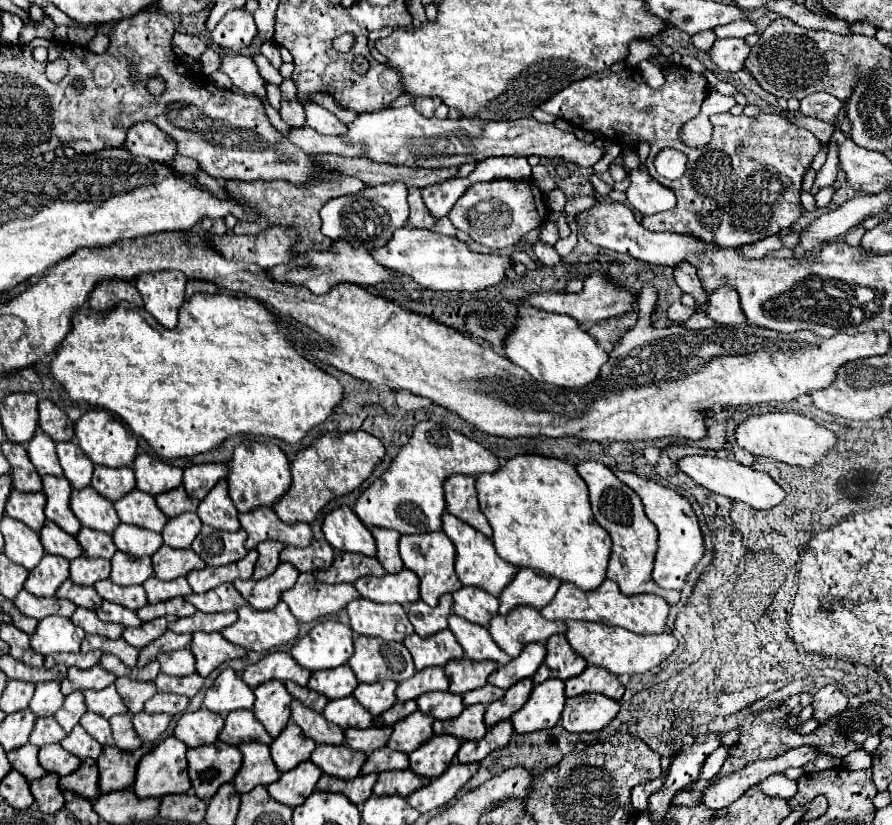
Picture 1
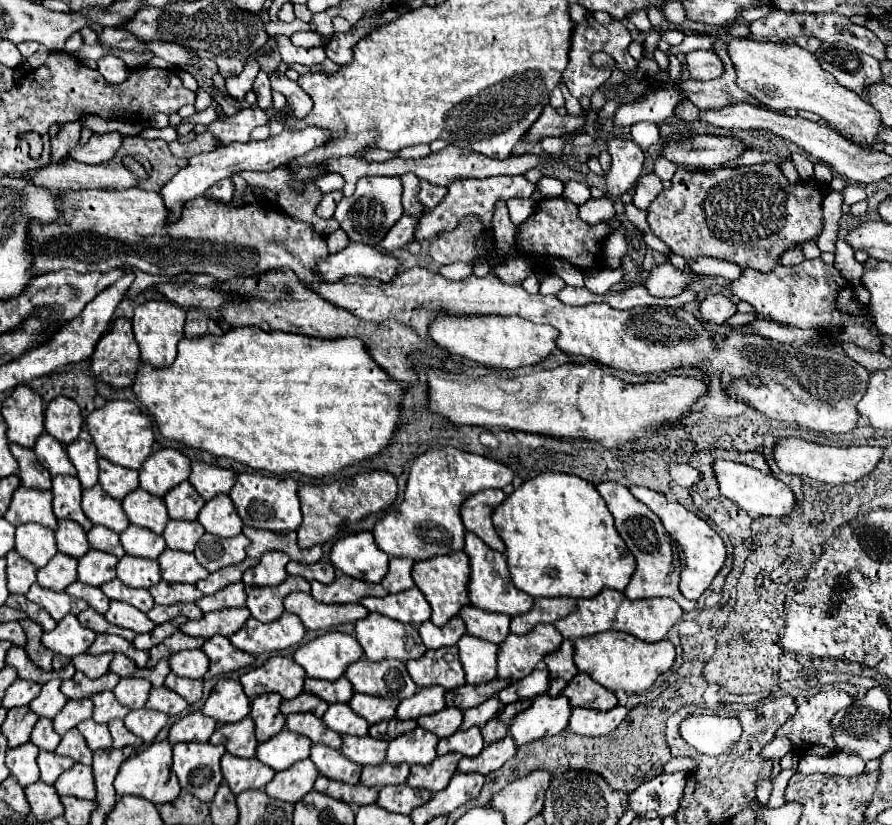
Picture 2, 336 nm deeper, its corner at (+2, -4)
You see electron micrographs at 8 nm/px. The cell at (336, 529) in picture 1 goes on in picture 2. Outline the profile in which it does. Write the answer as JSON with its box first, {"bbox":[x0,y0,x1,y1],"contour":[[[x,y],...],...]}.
{"bbox":[330,531,390,583],"contour":[[[358,531],[340,537],[330,551],[330,559],[338,571],[350,577],[380,583],[388,571],[390,557],[376,547],[370,531]]]}

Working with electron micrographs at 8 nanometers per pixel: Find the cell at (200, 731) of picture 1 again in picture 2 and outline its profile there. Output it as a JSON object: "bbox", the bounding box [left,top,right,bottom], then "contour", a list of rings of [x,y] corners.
{"bbox":[168,711,216,745],"contour":[[[196,711],[190,713],[182,719],[178,719],[172,727],[170,727],[170,737],[168,741],[172,745],[180,743],[180,741],[208,741],[210,735],[216,729],[216,721],[206,717],[204,713]]]}

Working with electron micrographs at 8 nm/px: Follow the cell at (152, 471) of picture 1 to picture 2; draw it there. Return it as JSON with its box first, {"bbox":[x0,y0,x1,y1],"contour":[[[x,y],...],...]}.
{"bbox":[140,449,190,497],"contour":[[[160,449],[152,453],[140,469],[140,487],[156,497],[164,497],[170,489],[186,481],[190,461],[176,449]]]}

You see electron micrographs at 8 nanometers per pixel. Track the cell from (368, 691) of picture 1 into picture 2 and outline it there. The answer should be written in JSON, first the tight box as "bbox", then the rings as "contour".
{"bbox":[350,693,400,725],"contour":[[[354,693],[354,697],[350,699],[350,707],[364,717],[370,725],[390,719],[396,715],[396,707],[400,701],[394,699],[382,699],[382,697],[372,697],[372,695],[362,695],[362,693]]]}

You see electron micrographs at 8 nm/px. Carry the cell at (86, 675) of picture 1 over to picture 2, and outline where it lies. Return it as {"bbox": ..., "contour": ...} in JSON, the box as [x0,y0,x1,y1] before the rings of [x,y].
{"bbox":[60,671,120,699],"contour":[[[76,671],[76,675],[70,681],[62,681],[60,691],[68,699],[84,699],[84,697],[90,697],[94,693],[114,689],[118,681],[120,681],[120,677],[114,675],[114,673],[106,673],[106,675],[98,677],[98,679],[88,679],[84,673]]]}

